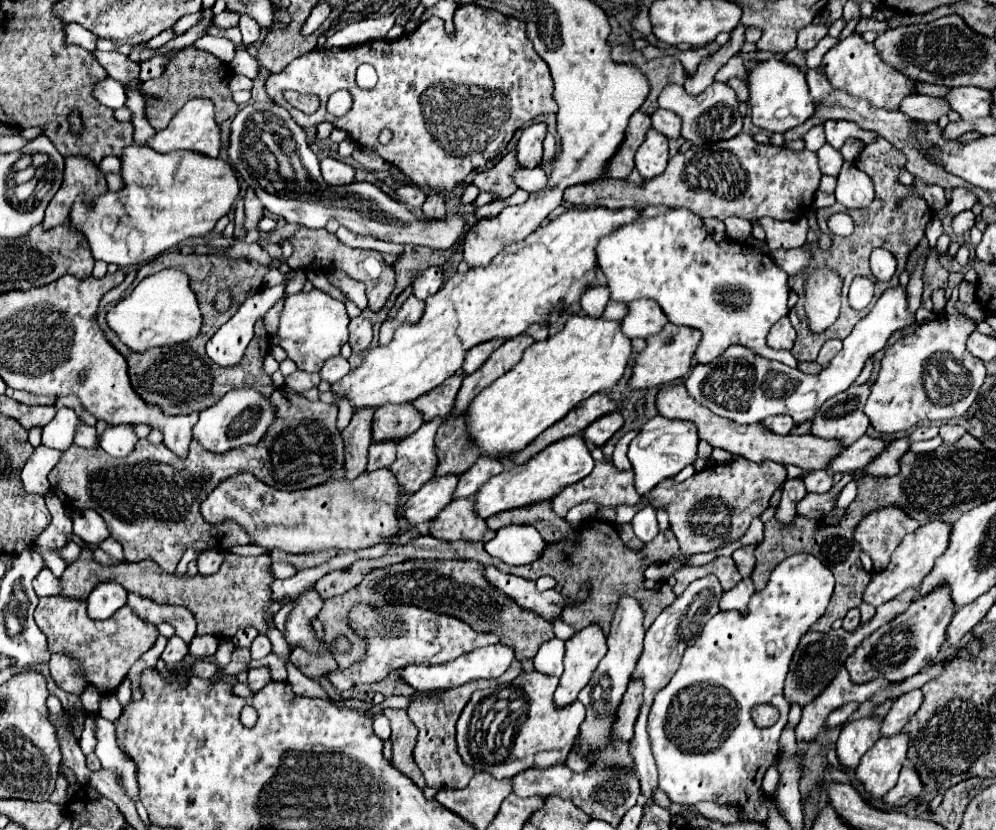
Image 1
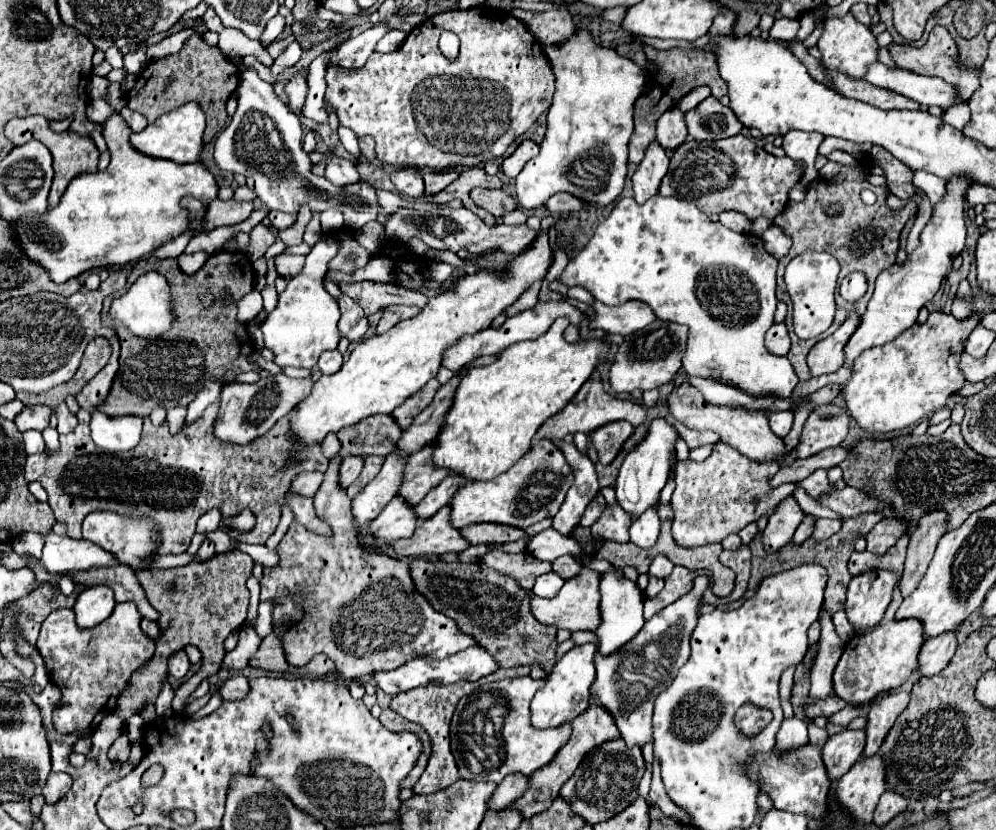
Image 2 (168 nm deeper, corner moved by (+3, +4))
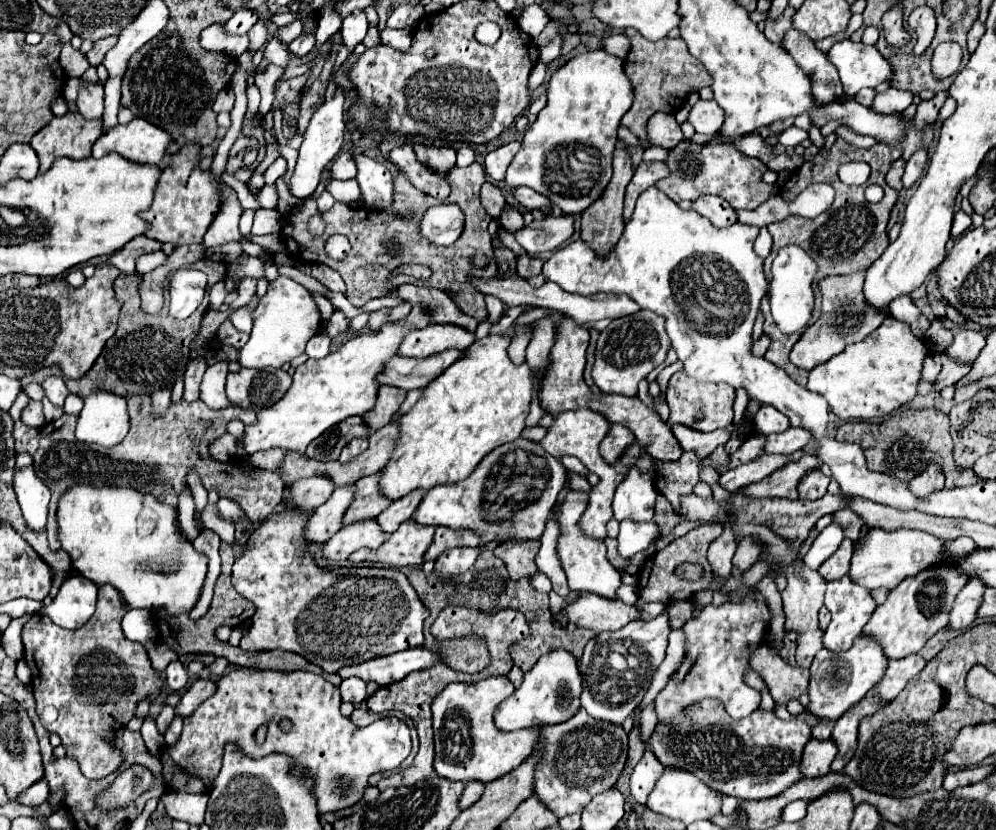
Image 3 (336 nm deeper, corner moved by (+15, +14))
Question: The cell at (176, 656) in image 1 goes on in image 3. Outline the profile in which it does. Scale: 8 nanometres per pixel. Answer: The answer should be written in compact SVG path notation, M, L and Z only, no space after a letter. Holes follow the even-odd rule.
M171 662L167 666L167 670L165 670L165 676L167 676L167 686L171 690L175 690L175 692L185 688L185 684L189 680L189 672L187 672L187 668L181 662Z

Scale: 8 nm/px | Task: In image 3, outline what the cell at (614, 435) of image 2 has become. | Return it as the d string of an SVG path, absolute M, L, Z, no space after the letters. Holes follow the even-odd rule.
M611 424L609 434L601 442L601 456L605 458L607 464L615 464L633 442L635 442L635 436L631 430L627 430L625 426Z

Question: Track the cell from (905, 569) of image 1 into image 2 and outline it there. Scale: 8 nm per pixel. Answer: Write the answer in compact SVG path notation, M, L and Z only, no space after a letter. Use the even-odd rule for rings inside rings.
M869 570L849 582L845 612L853 628L875 626L893 596L899 574L893 570Z

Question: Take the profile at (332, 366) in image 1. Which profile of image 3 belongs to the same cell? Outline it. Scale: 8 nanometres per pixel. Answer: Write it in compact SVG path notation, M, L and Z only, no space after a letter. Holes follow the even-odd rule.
M315 334L309 342L307 342L307 354L309 354L309 358L325 358L327 354L329 354L329 344L331 344L331 340L329 340L329 336L325 336L325 334Z

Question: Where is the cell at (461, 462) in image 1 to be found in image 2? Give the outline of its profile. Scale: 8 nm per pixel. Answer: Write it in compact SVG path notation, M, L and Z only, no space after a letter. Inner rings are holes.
M425 444L425 448L409 456L405 480L399 494L407 502L417 504L419 500L425 498L429 490L433 490L449 474L451 474L449 468L437 468L433 464L433 444Z

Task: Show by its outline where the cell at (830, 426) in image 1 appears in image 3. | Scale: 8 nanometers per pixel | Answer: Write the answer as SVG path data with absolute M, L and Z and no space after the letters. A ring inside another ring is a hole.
M789 428L781 434L767 434L765 436L765 454L793 454L801 450L811 440L811 432L803 428Z

